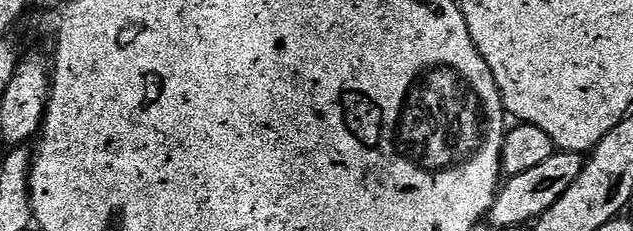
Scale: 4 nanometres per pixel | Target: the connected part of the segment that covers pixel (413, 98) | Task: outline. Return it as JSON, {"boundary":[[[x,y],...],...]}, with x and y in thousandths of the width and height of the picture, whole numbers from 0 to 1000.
{"boundary":[[[711,294],[675,312],[641,420],[627,563],[633,636],[681,736],[716,723],[739,688],[761,619],[765,567],[758,433],[749,420],[749,398],[750,385]]]}

